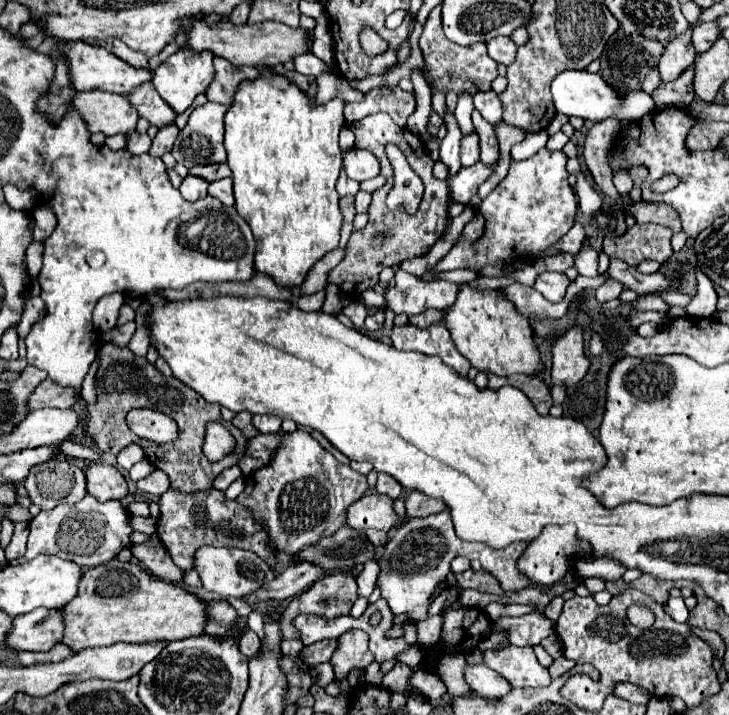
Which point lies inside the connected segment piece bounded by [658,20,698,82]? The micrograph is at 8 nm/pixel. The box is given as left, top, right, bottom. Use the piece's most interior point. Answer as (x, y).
(679, 53)

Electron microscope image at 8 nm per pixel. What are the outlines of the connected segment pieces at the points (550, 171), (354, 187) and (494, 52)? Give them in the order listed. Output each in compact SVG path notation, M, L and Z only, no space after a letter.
M542 148L522 162L512 162L508 176L482 200L478 214L466 224L458 244L432 270L480 270L484 264L506 264L522 254L542 254L574 226L576 208L576 194L568 184L566 154Z
M340 170L340 178L338 178L338 182L336 182L336 190L338 190L338 194L340 194L340 196L356 194L356 192L360 190L360 184L358 184L358 182L354 182L354 180L350 180L350 178L346 176L346 172L344 172L344 170Z
M498 36L496 40L488 42L488 54L498 64L506 64L508 66L516 58L516 44L506 36Z

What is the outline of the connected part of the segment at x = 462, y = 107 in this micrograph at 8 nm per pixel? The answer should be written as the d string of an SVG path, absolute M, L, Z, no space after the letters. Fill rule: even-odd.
M460 96L458 98L458 106L456 106L456 118L458 118L458 124L460 124L460 130L464 136L472 134L474 132L474 124L472 124L472 96Z

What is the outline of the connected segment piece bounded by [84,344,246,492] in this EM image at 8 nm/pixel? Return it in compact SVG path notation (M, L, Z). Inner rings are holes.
M104 344L98 348L98 372L96 372L96 404L88 404L88 418L84 422L86 434L94 440L96 448L104 454L118 454L124 446L128 444L138 444L142 446L146 458L162 472L168 474L170 478L170 488L176 488L180 492L198 492L198 490L210 490L214 478L236 464L240 454L228 454L218 462L210 462L202 454L202 442L204 442L204 426L206 422L220 422L224 424L230 434L236 438L236 448L238 452L244 452L246 438L244 434L234 428L230 422L224 422L220 416L220 406L218 404L208 404L200 394L192 392L186 384L180 384L180 380L166 378L162 376L152 364L148 364L146 358L134 356L128 348L116 348L112 344ZM132 408L154 408L164 414L168 414L176 424L178 424L178 438L168 442L168 444L156 444L150 440L144 440L136 436L128 426L126 426L126 414Z

